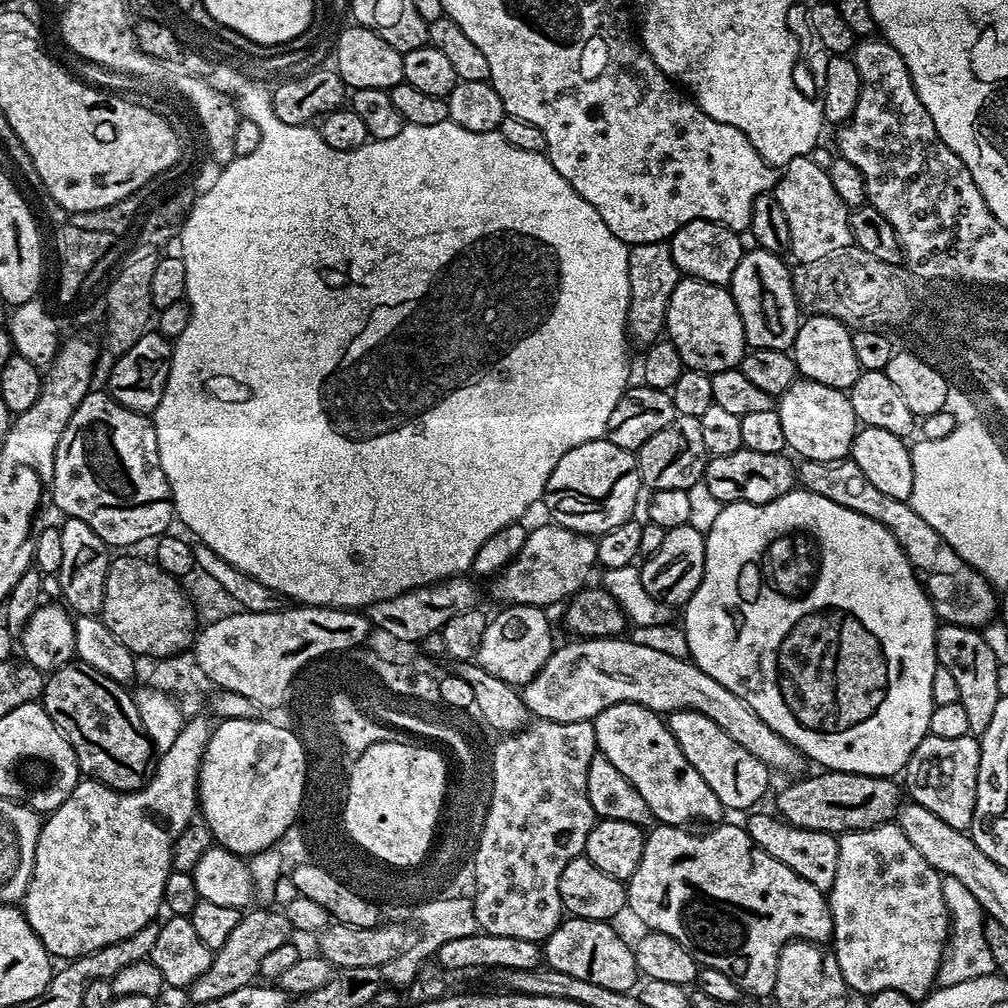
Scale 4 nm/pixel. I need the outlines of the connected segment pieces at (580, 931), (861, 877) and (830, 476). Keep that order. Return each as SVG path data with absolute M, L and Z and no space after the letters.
M577 916L561 919L554 934L543 941L543 963L554 970L562 970L562 974L606 986L606 990L632 992L638 984L636 954L633 945L627 944L612 927L611 923L602 920L587 920Z
M889 822L876 828L844 832L838 839L838 870L826 899L832 911L830 944L842 970L842 978L853 993L898 990L912 1000L923 1000L937 983L939 966L946 957L948 946L949 912L943 898L940 873L926 862L910 838L906 838L899 823Z
M851 458L830 462L801 459L798 464L798 484L805 492L822 494L822 498L830 498L830 502L838 502L838 506L846 506L866 518L874 518L889 528L904 547L913 568L918 570L924 591L928 593L928 599L943 623L980 630L997 619L998 592L994 585L981 572L973 570L946 543L942 534L934 530L934 526L918 518L909 501L882 494L882 490L872 485L870 478L858 470Z

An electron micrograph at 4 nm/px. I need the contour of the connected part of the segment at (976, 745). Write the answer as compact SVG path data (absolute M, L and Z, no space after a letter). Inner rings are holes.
M929 734L910 754L902 773L902 784L907 795L908 792L912 795L909 796L911 803L926 806L926 810L938 814L946 826L968 830L974 818L979 761L980 741L977 737L969 734L962 738L938 738Z

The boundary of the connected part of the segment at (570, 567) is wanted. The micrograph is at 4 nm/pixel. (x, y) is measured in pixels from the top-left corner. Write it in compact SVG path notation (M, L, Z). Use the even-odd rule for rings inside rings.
M545 522L529 531L520 553L491 581L492 596L496 600L504 600L500 602L508 606L529 604L535 608L547 609L549 604L559 604L575 596L589 583L588 575L591 574L592 568L596 567L596 540L593 537L587 536L585 532L564 528L561 524Z

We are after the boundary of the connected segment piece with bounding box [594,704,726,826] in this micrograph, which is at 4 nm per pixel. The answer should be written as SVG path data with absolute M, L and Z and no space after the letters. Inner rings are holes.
M615 704L602 709L594 723L599 755L618 766L630 786L650 805L659 823L688 826L691 820L709 820L709 825L715 826L725 819L726 809L718 802L718 794L686 762L686 754L682 754L667 723L657 713L637 704Z

